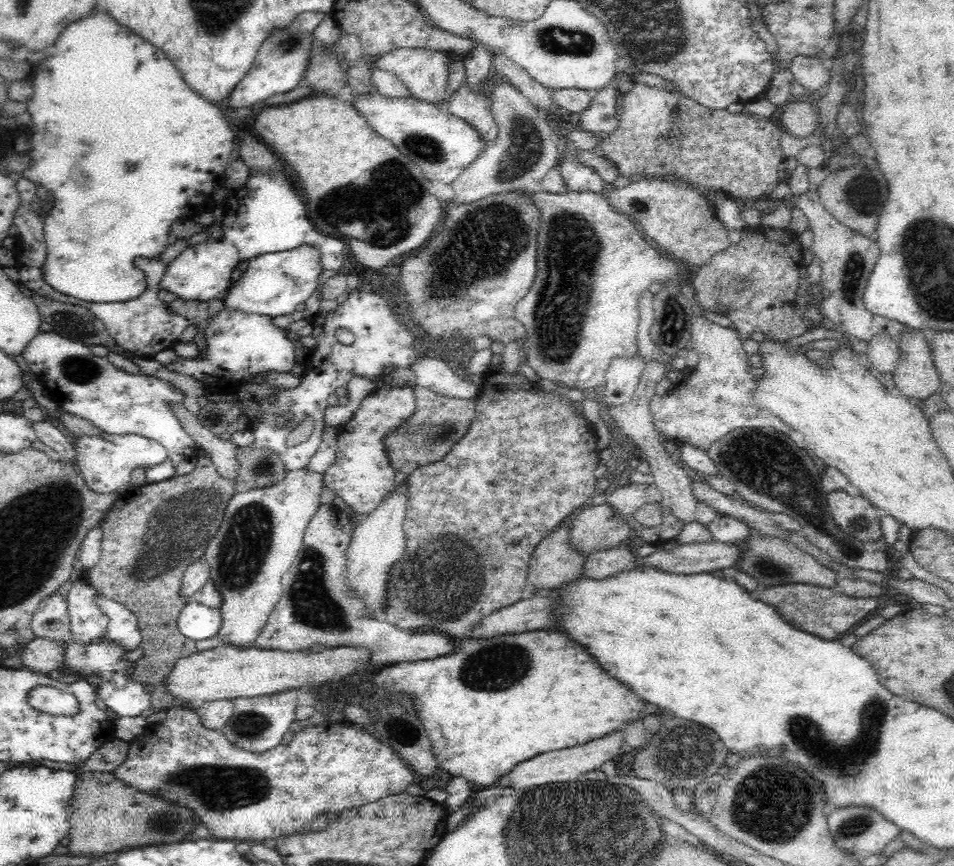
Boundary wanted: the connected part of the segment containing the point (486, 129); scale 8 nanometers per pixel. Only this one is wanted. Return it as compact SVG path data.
M464 83L448 101L447 111L466 122L480 135L484 146L489 146L498 134L498 127L492 119L490 99L480 93L476 95Z

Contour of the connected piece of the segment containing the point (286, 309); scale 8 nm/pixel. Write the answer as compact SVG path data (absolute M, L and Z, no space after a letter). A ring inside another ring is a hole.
M306 245L287 251L250 258L246 270L231 282L227 292L222 295L224 309L271 318L292 314L298 304L306 303L318 291L318 276L323 272L319 264L319 251Z

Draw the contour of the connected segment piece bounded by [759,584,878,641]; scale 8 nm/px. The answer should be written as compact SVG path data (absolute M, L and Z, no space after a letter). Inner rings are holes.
M809 584L766 587L759 595L759 600L773 606L785 621L798 630L819 636L824 640L838 638L858 624L868 612L876 610L876 597L852 598L836 587L822 588Z

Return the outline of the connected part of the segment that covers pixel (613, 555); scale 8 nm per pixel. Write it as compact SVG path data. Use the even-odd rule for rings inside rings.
M626 544L604 551L593 552L584 560L582 576L596 581L616 576L621 572L634 569L635 557Z

